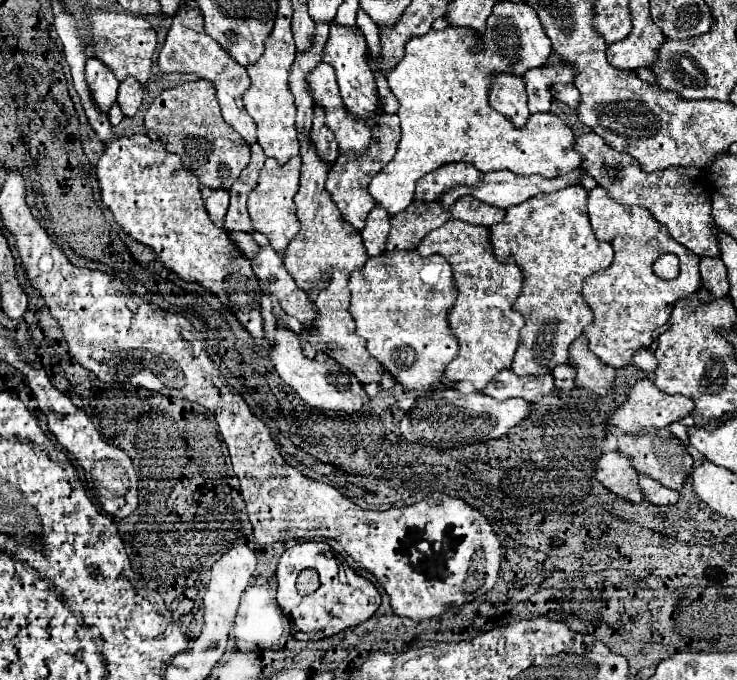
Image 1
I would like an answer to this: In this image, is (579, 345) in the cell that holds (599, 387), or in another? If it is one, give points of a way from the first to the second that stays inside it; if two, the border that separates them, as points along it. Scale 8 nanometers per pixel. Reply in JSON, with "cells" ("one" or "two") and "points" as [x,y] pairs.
{"cells":"one","points":[[591,367]]}

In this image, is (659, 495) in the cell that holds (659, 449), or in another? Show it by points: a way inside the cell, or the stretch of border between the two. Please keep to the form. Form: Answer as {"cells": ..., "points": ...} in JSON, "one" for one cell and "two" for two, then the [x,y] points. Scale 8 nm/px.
{"cells":"two","points":[[641,476],[649,475],[650,477],[657,479],[657,482],[662,483],[662,485],[665,485],[666,487],[672,489],[679,490]]}

